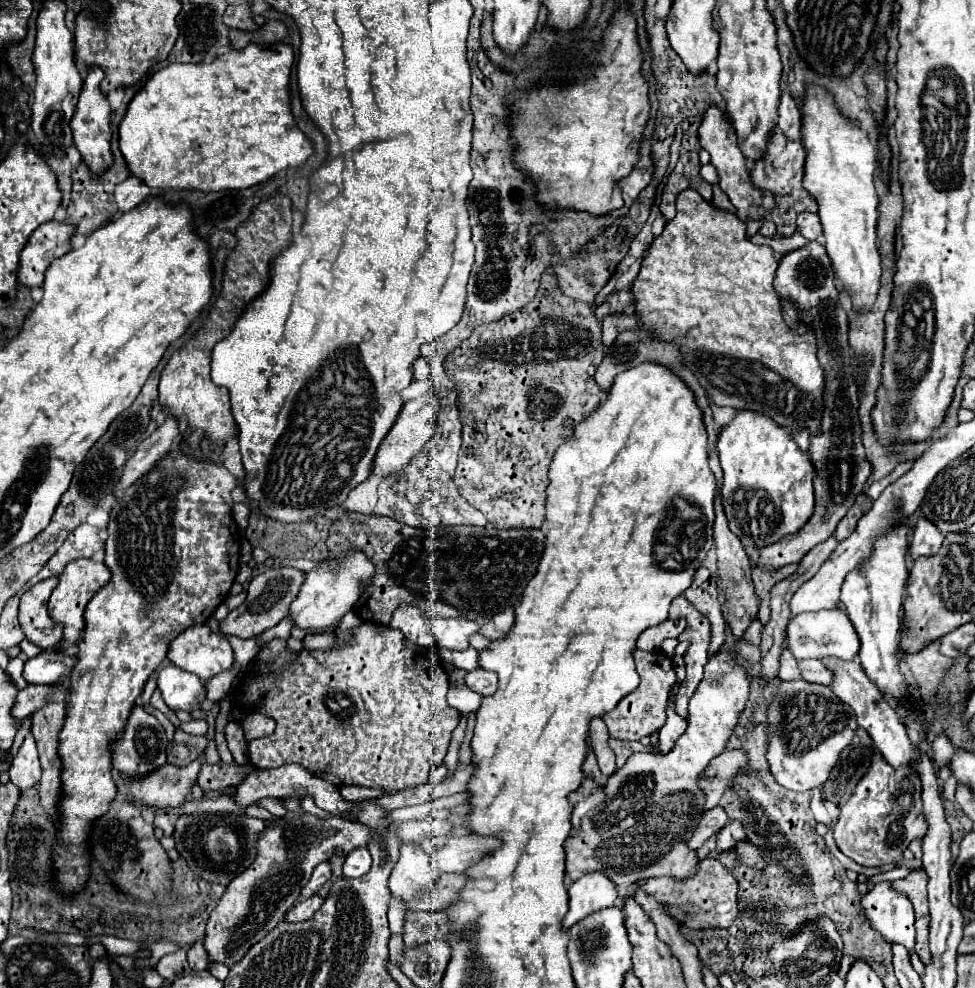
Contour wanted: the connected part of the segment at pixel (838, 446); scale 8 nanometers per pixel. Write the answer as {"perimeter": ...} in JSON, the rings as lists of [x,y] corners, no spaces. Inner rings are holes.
{"perimeter":[[[806,242],[802,248],[792,250],[780,258],[780,266],[774,280],[776,290],[784,298],[784,320],[790,322],[790,328],[796,332],[804,332],[806,326],[800,322],[798,312],[792,308],[796,304],[802,310],[808,310],[814,316],[814,332],[818,336],[818,360],[826,374],[826,390],[824,390],[824,418],[820,436],[810,438],[810,460],[814,464],[814,494],[816,506],[810,520],[794,534],[784,536],[780,542],[772,546],[760,548],[758,558],[752,562],[760,566],[760,570],[774,572],[786,564],[800,562],[816,544],[828,540],[836,524],[844,518],[856,496],[864,490],[866,480],[870,476],[870,462],[866,460],[862,446],[862,430],[858,420],[858,388],[852,376],[852,352],[848,344],[848,316],[838,302],[838,290],[834,286],[834,270],[832,262],[818,242]]]}

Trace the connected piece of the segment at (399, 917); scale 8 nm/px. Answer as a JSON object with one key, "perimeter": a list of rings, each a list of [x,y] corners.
{"perimeter":[[[392,893],[388,908],[389,928],[392,934],[402,934],[402,922],[404,922],[405,905],[399,900],[397,896]]]}

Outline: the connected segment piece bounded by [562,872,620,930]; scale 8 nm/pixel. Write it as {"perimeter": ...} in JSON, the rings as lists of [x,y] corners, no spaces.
{"perimeter":[[[598,872],[584,874],[576,882],[572,882],[568,888],[568,896],[570,896],[570,910],[562,922],[564,930],[568,930],[580,918],[586,918],[596,910],[614,906],[616,900],[620,898],[614,882],[610,882],[610,878]]]}

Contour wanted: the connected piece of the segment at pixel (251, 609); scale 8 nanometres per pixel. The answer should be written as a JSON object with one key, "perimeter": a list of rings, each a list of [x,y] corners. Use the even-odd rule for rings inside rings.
{"perimeter":[[[270,568],[270,570],[254,576],[250,580],[248,596],[246,596],[244,604],[240,604],[238,608],[228,612],[228,616],[220,622],[220,632],[246,640],[246,638],[254,638],[254,636],[266,632],[268,628],[276,626],[288,614],[288,608],[294,602],[302,582],[304,582],[304,572],[300,572],[296,568]]]}

